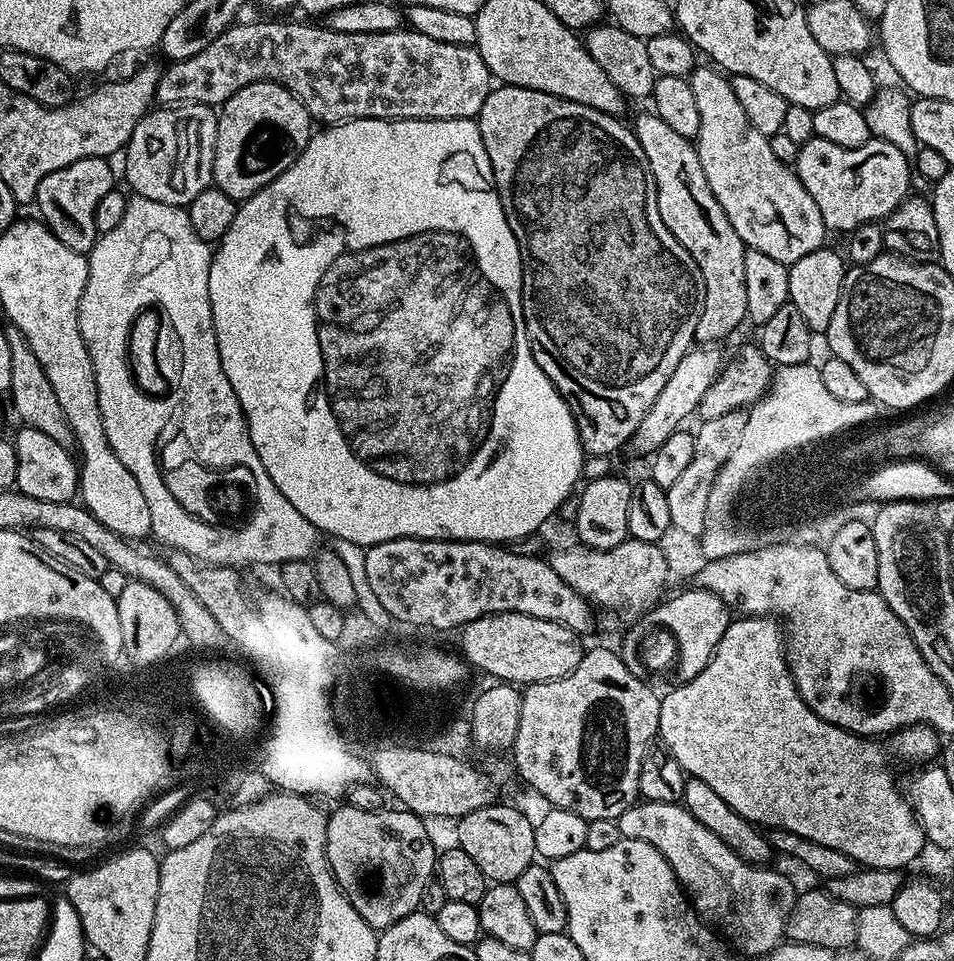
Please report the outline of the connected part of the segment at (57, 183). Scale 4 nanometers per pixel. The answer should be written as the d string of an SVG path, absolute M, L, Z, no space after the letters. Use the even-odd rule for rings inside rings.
M102 156L82 158L78 162L70 162L70 166L62 166L62 170L54 170L54 174L46 174L46 178L38 182L34 204L35 207L40 207L39 219L48 225L49 230L58 238L58 242L66 242L70 250L87 254L91 252L92 245L96 243L98 233L94 226L94 210L98 210L100 199L114 191L112 168L108 164L111 163Z

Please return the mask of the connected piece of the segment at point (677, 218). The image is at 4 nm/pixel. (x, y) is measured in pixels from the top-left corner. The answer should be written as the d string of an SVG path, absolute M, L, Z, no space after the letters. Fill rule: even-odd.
M647 110L634 123L634 131L638 142L642 146L644 156L648 160L648 169L654 174L656 183L656 201L658 214L662 214L662 222L678 238L682 246L698 262L698 270L702 270L704 283L704 305L698 318L695 343L700 346L712 346L716 340L724 339L734 331L740 323L745 323L748 311L746 310L746 274L742 269L746 262L746 251L742 238L738 238L738 230L730 226L730 218L726 218L726 210L718 206L718 198L714 198L714 190L710 190L710 182L706 182L706 174L702 174L702 162L696 153L696 145L689 137L678 134L655 111Z

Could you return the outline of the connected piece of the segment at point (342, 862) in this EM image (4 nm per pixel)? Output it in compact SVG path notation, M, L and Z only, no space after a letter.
M341 806L327 817L326 854L328 864L332 867L332 877L336 885L344 891L344 897L358 910L358 914L371 928L383 930L394 922L406 918L411 912L420 908L422 890L433 879L436 870L438 848L432 845L428 837L428 828L421 817L407 810L391 812L371 812Z

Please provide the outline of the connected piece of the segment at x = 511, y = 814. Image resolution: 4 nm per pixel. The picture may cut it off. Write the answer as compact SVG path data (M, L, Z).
M503 802L487 804L484 808L459 817L454 827L455 843L462 850L466 850L470 858L474 858L478 870L482 870L482 874L489 882L511 884L520 877L522 870L526 870L526 866L534 862L536 847L533 821L531 819L528 821L518 809L511 808L508 804Z

